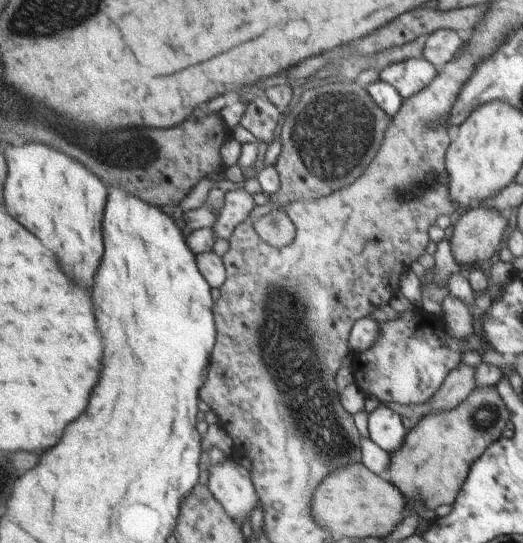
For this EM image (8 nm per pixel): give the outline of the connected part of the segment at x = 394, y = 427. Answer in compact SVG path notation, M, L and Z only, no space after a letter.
M382 404L369 414L367 426L374 445L378 444L388 453L400 446L405 435L400 415Z

